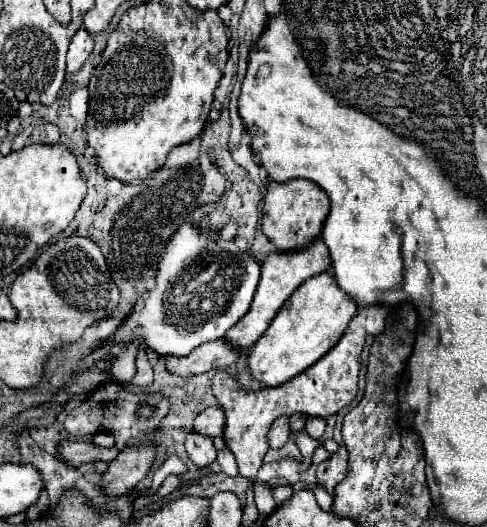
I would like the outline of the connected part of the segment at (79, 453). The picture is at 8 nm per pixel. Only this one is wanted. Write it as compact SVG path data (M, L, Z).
M65 439L57 445L57 453L67 465L79 467L83 463L91 463L91 461L97 461L97 459L109 463L109 459L115 459L119 449L117 447L101 449L101 447L97 447L89 441L73 441L73 439L69 441L69 439Z

